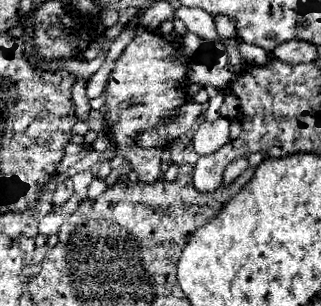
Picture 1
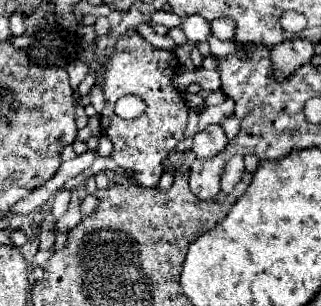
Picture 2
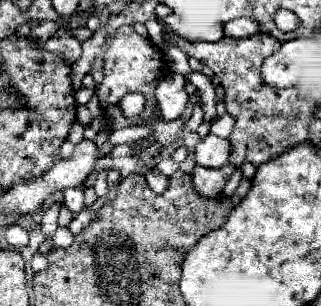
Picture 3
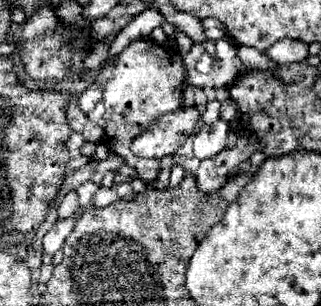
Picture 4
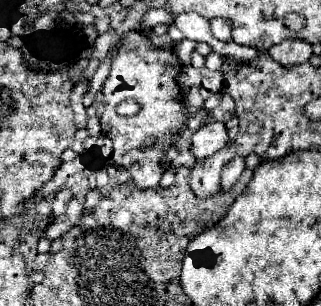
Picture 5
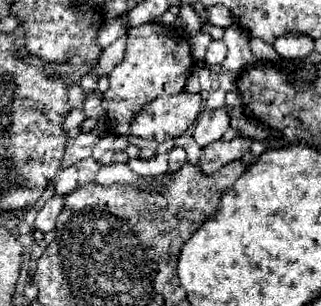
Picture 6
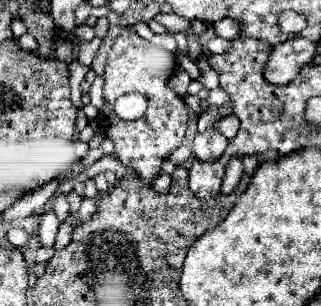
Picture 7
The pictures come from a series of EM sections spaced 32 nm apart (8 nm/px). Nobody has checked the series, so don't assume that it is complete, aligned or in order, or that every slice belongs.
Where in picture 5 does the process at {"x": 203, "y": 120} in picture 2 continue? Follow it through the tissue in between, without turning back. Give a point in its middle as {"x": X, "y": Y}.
{"x": 226, "y": 112}

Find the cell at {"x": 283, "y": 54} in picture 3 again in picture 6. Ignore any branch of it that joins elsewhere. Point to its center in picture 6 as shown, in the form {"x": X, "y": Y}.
{"x": 293, "y": 47}

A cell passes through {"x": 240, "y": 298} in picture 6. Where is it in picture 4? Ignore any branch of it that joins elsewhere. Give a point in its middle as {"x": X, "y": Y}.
{"x": 260, "y": 274}

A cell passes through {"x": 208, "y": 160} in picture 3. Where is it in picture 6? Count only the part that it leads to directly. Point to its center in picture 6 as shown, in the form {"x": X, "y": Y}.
{"x": 211, "y": 125}

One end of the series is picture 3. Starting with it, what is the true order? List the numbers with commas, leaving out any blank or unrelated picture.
3, 7, 2, 5, 1, 4, 6

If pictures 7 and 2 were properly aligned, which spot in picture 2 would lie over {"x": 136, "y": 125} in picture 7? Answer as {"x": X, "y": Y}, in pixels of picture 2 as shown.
{"x": 136, "y": 125}

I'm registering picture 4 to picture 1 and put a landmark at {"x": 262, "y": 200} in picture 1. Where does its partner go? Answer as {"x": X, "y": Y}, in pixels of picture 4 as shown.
{"x": 266, "y": 200}

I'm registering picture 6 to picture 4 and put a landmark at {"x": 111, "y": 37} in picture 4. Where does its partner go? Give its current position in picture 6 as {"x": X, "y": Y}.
{"x": 120, "y": 18}

